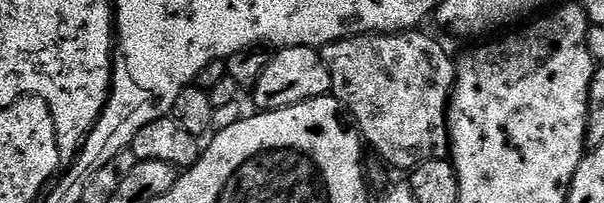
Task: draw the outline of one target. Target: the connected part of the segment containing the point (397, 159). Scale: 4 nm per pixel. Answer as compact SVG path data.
M415 28L401 34L355 34L320 50L328 68L330 94L356 123L365 145L403 172L433 158L445 158L450 149L446 109L454 91L456 62L424 31Z

